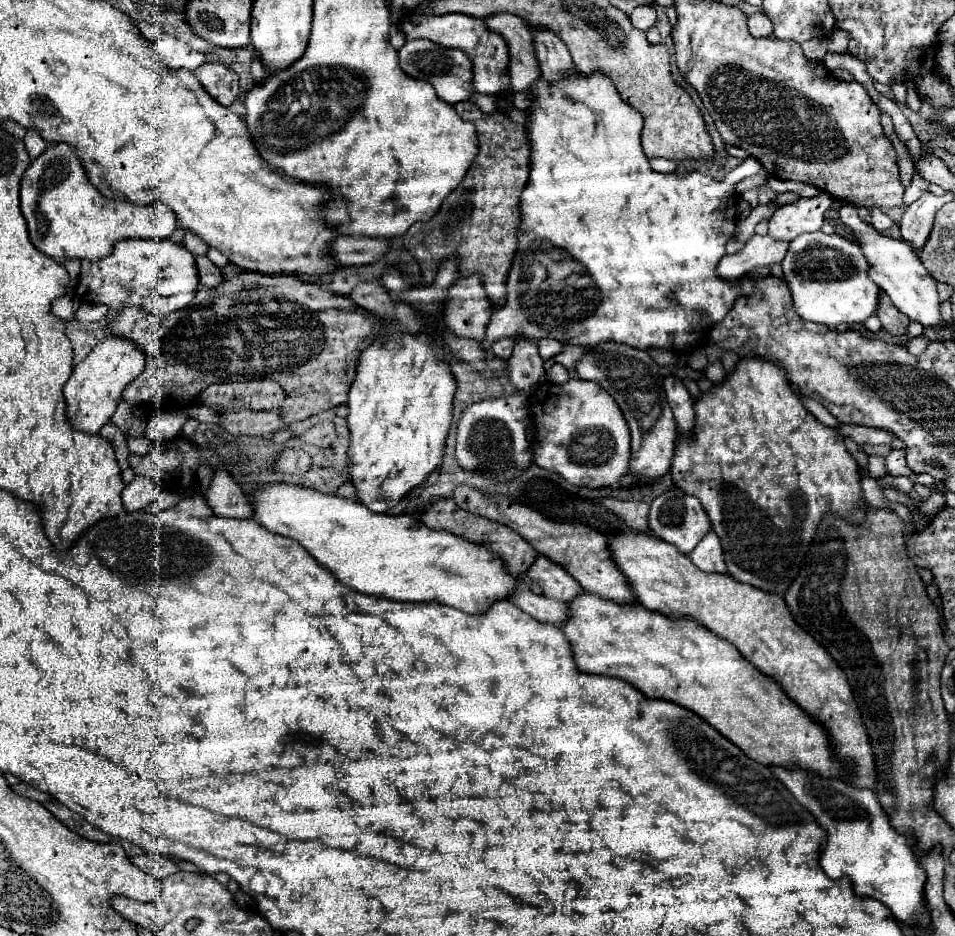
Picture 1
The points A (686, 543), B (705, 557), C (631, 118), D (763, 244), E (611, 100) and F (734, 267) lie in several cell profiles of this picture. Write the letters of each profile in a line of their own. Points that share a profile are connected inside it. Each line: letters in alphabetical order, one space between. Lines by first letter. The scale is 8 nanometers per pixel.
A
B
C E
D F

